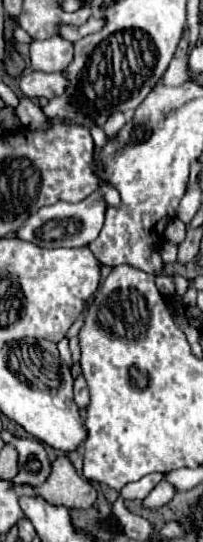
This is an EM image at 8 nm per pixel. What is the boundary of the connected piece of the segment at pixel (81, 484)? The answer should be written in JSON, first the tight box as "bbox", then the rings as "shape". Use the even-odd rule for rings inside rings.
{"bbox":[37,456,97,510],"shape":[[[59,456],[51,466],[53,470],[45,484],[37,486],[37,492],[45,498],[45,502],[53,506],[65,506],[69,510],[91,508],[97,498],[97,492],[91,482],[83,480],[65,456]]]}

